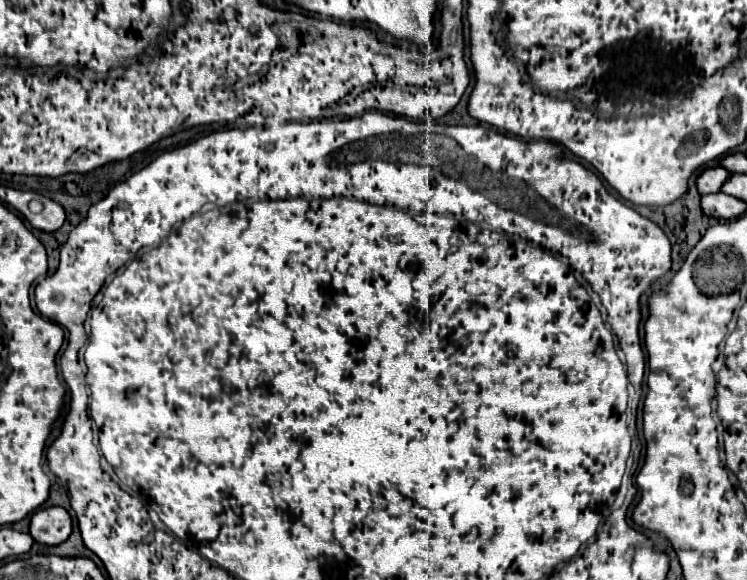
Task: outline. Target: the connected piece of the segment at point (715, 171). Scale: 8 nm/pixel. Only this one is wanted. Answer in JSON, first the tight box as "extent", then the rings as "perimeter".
{"extent":[696,166,730,194],"perimeter":[[[712,166],[712,168],[704,168],[702,174],[696,178],[696,188],[700,194],[714,194],[720,192],[722,184],[726,182],[726,178],[730,176],[728,170],[724,170],[722,166]]]}

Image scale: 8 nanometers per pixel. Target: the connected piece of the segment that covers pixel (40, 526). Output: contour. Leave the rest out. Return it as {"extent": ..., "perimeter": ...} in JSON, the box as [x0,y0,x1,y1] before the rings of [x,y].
{"extent":[30,508,72,546],"perimeter":[[[42,508],[30,518],[30,536],[38,544],[58,546],[72,532],[72,518],[64,508]]]}

